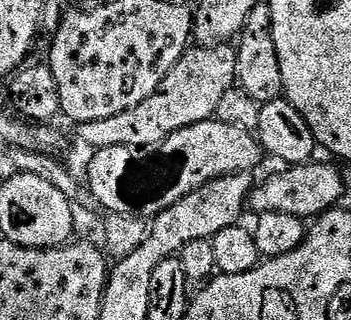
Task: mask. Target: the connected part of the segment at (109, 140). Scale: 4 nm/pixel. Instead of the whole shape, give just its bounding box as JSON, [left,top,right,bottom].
[78,43,236,151]

